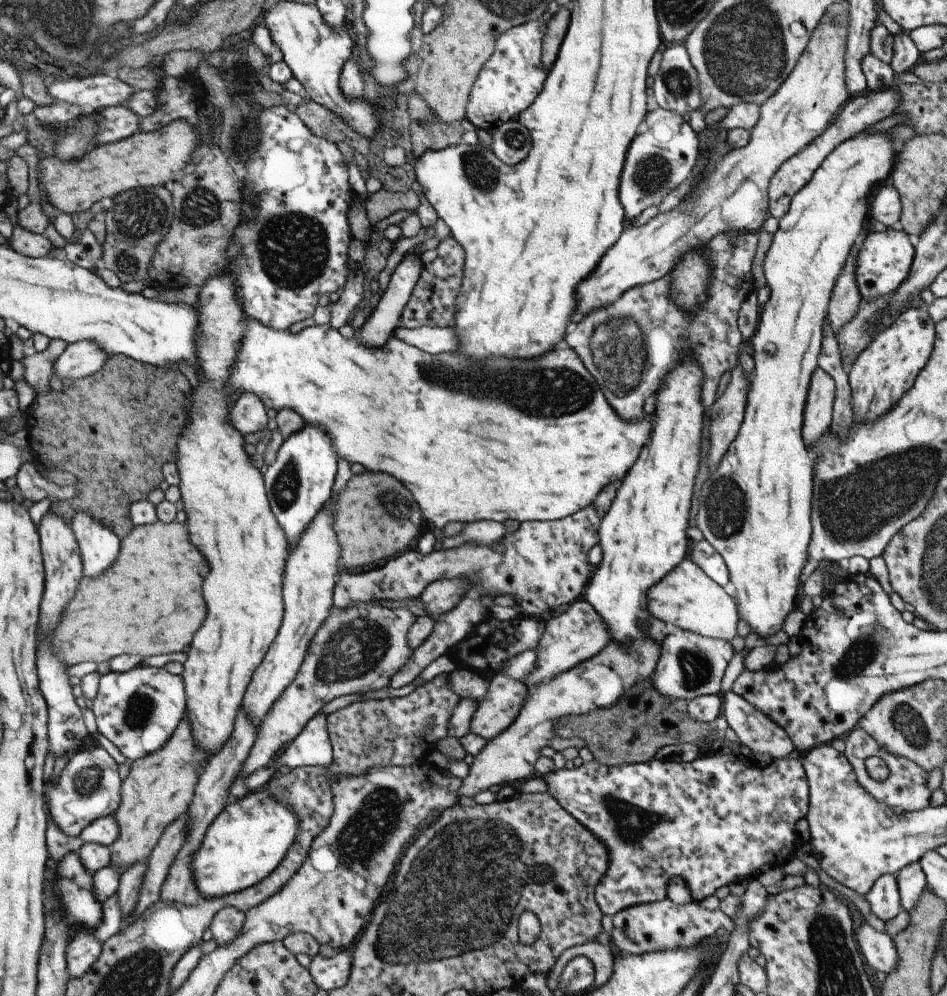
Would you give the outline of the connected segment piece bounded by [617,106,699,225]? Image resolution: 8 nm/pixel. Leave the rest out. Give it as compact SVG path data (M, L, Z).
M658 106L645 114L643 122L647 128L631 140L617 188L617 198L625 212L625 225L631 224L645 208L657 206L668 192L685 183L698 158L696 131L681 115Z

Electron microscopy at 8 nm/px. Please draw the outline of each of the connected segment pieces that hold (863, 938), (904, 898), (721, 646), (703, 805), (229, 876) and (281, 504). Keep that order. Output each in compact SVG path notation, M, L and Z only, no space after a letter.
M861 923L855 932L858 951L870 972L881 970L887 974L896 966L896 953L891 937L875 931L868 923Z
M917 861L905 865L895 875L901 908L908 911L914 907L919 896L922 895L922 890L926 885L925 875Z
M674 629L664 637L659 646L660 657L649 680L661 696L688 702L693 697L718 695L719 682L727 668L727 662L734 654L730 641Z
M706 750L706 756L694 758L688 763L657 760L652 758L644 763L630 765L617 765L608 767L595 762L595 760L583 762L580 767L571 769L563 767L553 772L544 774L546 792L552 796L557 804L561 805L579 824L582 824L589 832L592 832L601 844L604 844L608 852L608 865L605 874L599 879L594 888L594 899L603 915L613 916L616 912L633 905L662 901L666 897L666 886L669 879L682 878L691 891L694 902L711 896L719 888L731 884L731 882L750 880L757 878L760 868L765 865L783 866L789 858L794 856L799 840L795 833L797 820L805 818L808 811L808 784L799 759L785 757L772 760L768 765L757 767L746 760L740 754L717 753L714 750Z
M257 790L239 802L227 804L209 824L201 846L190 856L189 870L199 896L224 897L245 890L265 879L283 860L297 832L294 814L272 799L267 790Z
M304 422L298 431L284 436L276 451L275 461L263 472L264 489L271 512L285 530L289 546L298 541L306 524L330 497L337 461L338 456L326 428Z

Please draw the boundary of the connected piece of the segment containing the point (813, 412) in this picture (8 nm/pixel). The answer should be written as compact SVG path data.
M815 368L811 374L811 384L807 390L807 402L803 410L803 428L801 438L809 448L831 424L831 404L834 399L835 385L831 374L825 374L821 368Z

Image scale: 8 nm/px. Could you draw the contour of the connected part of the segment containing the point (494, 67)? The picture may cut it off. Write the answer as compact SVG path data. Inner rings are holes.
M538 20L529 21L497 35L493 52L479 69L466 102L466 119L475 128L491 133L501 123L516 119L518 114L533 102L533 98L537 96L537 92L541 92L541 84L545 80L545 70L543 70L540 59L540 46L545 27L546 24L543 25Z

